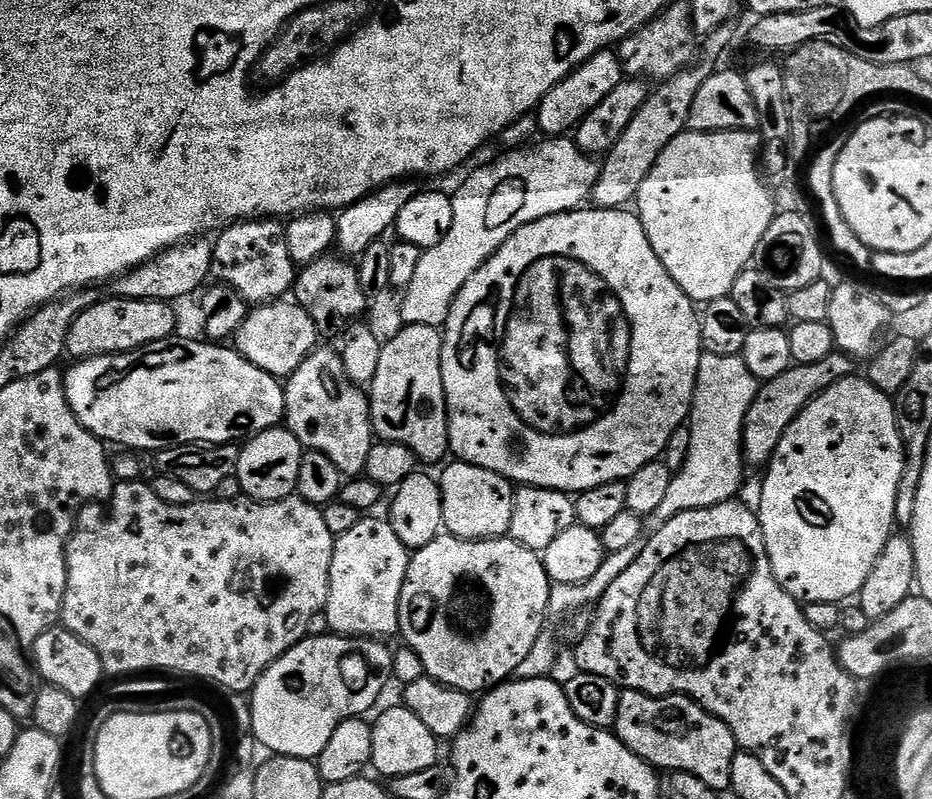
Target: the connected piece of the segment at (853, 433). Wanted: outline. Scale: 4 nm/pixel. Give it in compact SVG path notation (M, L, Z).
M853 374L838 381L834 386L830 386L821 396L814 398L806 406L798 418L782 434L778 442L778 450L774 450L772 461L766 465L766 471L763 473L764 485L760 488L760 508L758 515L762 534L766 542L766 550L770 558L770 566L774 570L774 578L801 605L813 604L814 602L830 602L831 604L840 604L848 602L862 590L866 578L870 578L870 570L874 570L874 562L882 554L886 542L894 535L894 525L896 524L896 499L898 498L898 482L902 482L904 473L904 443L898 430L896 421L896 405L893 397L886 395L882 390L878 390L866 378L858 378L859 375Z

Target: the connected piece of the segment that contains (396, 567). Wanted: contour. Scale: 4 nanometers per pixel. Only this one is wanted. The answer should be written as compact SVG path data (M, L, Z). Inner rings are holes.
M362 518L354 530L335 537L336 545L330 562L330 590L323 615L328 618L328 627L337 636L357 638L388 638L400 631L400 599L402 586L406 582L406 570L410 559L410 550L394 534L391 523L384 520Z

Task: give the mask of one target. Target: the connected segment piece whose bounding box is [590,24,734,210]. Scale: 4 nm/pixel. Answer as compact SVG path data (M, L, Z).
M724 24L714 34L710 34L702 44L702 55L697 63L690 68L683 68L669 80L657 83L651 89L638 114L634 114L630 126L626 126L626 131L622 133L622 138L603 157L600 164L600 176L596 179L596 185L590 197L591 203L598 208L619 208L627 209L635 201L638 190L642 182L654 170L654 162L688 128L690 118L690 106L694 106L694 97L698 95L698 90L702 90L702 82L711 76L714 71L716 59L734 44L734 28L732 24Z

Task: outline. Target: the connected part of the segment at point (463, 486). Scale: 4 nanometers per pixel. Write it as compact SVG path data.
M452 462L452 465L438 476L438 483L441 492L441 514L443 516L443 527L446 529L447 535L456 536L459 540L498 540L508 536L510 530L510 518L514 514L514 485L511 480L507 480L505 476L494 474L490 470L486 470L482 466L474 466L473 464L465 464L463 462Z

